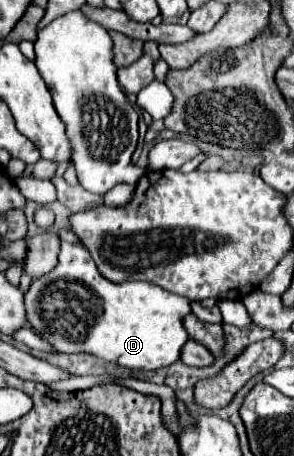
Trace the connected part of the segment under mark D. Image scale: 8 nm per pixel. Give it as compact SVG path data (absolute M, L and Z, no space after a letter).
M61 241L61 259L57 267L33 281L31 289L25 293L27 323L35 327L57 351L61 353L89 353L111 363L119 363L127 369L159 369L167 367L181 357L181 347L187 341L187 331L183 327L183 317L191 311L189 299L173 295L147 281L129 283L109 283L97 271L89 251L81 245L71 245Z

